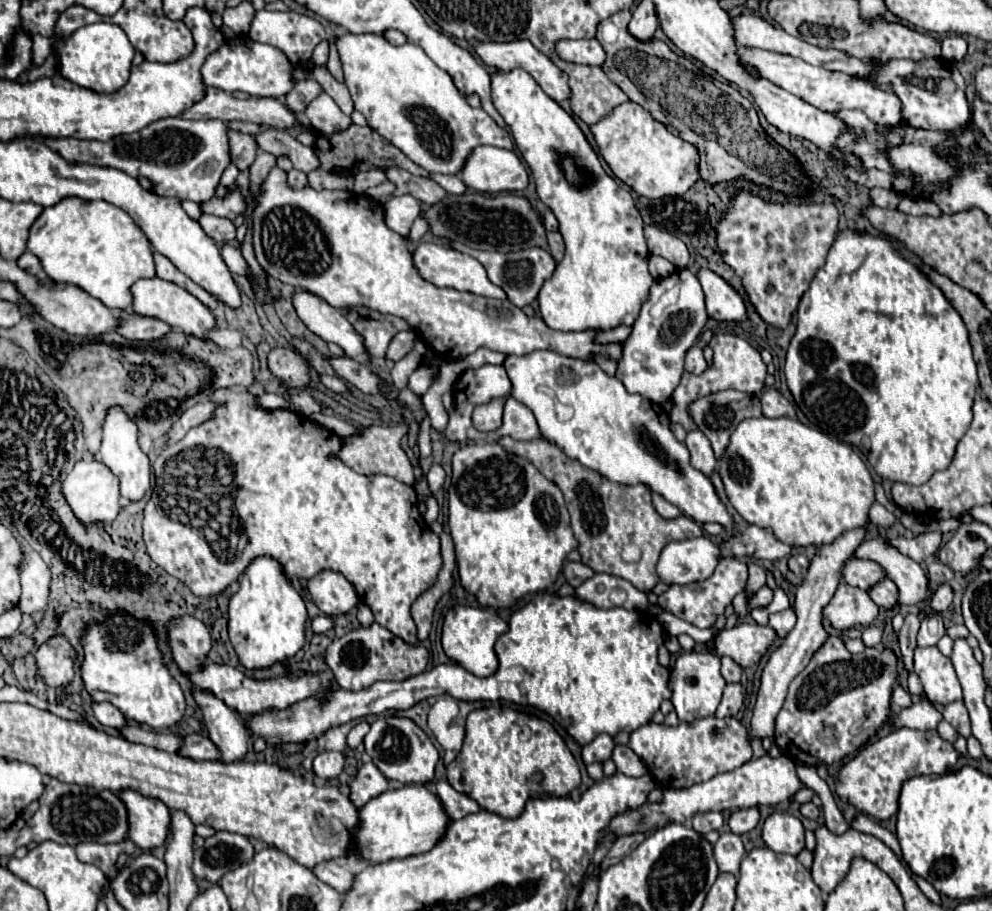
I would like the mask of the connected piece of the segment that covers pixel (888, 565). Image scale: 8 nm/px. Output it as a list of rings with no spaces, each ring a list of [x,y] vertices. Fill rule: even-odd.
[[[876,538],[864,542],[856,550],[858,558],[868,558],[878,562],[888,578],[892,578],[900,590],[900,604],[916,606],[932,598],[932,588],[928,584],[928,576],[918,562],[900,554],[896,548],[888,546],[884,538]]]

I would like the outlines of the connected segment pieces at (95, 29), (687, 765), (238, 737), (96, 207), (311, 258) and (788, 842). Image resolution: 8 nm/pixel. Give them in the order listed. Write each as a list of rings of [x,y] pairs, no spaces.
[[[110,22],[86,24],[78,28],[74,34],[70,34],[64,40],[62,48],[58,48],[58,62],[62,76],[82,88],[90,88],[100,94],[116,92],[128,82],[132,58],[134,58],[134,48],[126,38],[124,30]]]
[[[702,718],[672,728],[648,722],[630,734],[628,746],[644,760],[646,768],[662,788],[688,788],[716,774],[734,770],[752,758],[748,730],[736,718]]]
[[[192,688],[192,696],[202,710],[208,736],[218,746],[218,750],[222,750],[222,760],[242,760],[242,756],[248,750],[250,734],[238,720],[236,712],[230,710],[222,700],[218,700],[210,690]]]
[[[62,198],[58,204],[48,206],[42,210],[42,214],[36,218],[36,222],[30,228],[28,244],[26,248],[38,256],[42,262],[44,272],[58,284],[72,284],[88,292],[92,298],[98,298],[110,308],[130,308],[132,298],[130,298],[130,286],[138,278],[152,278],[156,276],[154,270],[154,260],[152,260],[152,250],[148,238],[142,234],[142,230],[134,224],[134,220],[120,208],[116,208],[110,202],[88,202],[82,198]]]
[[[278,168],[268,174],[262,184],[262,194],[258,196],[258,206],[254,210],[254,252],[266,274],[294,286],[296,290],[306,290],[322,298],[336,310],[366,306],[380,314],[404,318],[412,326],[416,336],[440,360],[462,360],[464,356],[472,354],[482,346],[494,352],[502,352],[506,356],[526,356],[534,350],[554,350],[562,356],[580,358],[586,362],[592,360],[592,356],[604,356],[618,362],[622,356],[622,344],[600,344],[596,340],[600,330],[556,332],[548,328],[540,316],[526,316],[510,300],[500,300],[498,316],[498,300],[494,298],[460,292],[454,288],[438,288],[426,282],[414,266],[412,252],[408,250],[406,240],[384,224],[384,208],[380,202],[364,194],[344,190],[314,190],[310,186],[294,190],[286,182],[286,172]]]
[[[774,812],[762,824],[762,840],[774,852],[798,856],[804,848],[804,826],[790,814]]]

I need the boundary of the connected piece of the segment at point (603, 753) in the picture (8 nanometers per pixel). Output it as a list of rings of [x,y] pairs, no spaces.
[[[608,734],[596,736],[590,744],[582,746],[582,760],[584,764],[594,764],[594,762],[604,762],[612,756],[614,750],[614,740]]]

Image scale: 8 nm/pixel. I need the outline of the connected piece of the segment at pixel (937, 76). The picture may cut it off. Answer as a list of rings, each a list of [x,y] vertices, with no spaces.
[[[944,58],[932,60],[890,60],[882,62],[886,70],[882,74],[874,74],[874,80],[884,90],[892,90],[902,102],[904,122],[916,128],[932,128],[932,130],[954,130],[964,128],[970,122],[970,106],[966,100],[966,84],[960,76],[958,68]]]

